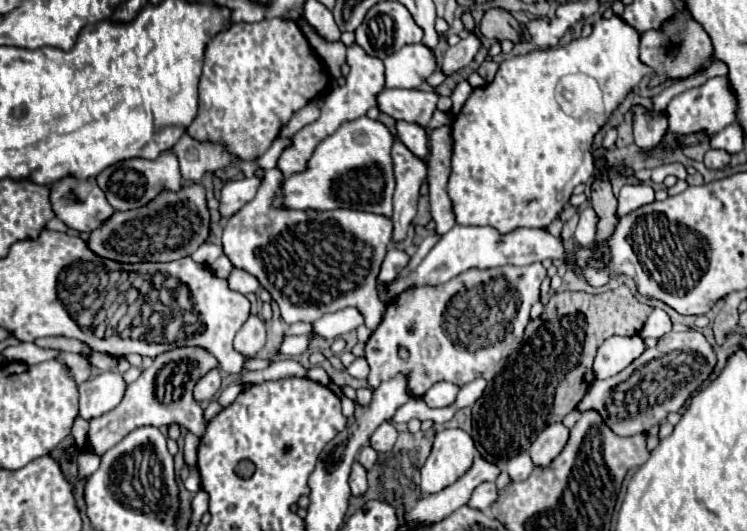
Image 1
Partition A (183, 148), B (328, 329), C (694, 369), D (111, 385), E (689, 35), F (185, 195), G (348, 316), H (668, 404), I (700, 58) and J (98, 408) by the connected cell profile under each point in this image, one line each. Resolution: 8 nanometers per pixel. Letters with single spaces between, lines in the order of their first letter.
A
B G
C H
D J
E I
F

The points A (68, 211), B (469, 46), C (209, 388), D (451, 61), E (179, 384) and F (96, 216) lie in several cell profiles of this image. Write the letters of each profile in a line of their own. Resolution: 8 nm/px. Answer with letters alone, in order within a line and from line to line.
A F
B D
C
E

